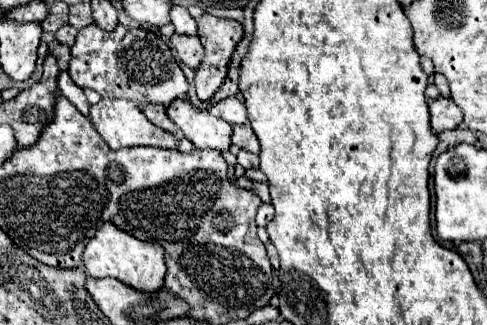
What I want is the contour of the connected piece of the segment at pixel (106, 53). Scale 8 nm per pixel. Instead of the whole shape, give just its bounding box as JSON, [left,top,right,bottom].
[68,24,188,106]

